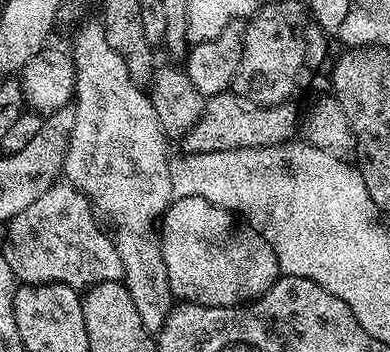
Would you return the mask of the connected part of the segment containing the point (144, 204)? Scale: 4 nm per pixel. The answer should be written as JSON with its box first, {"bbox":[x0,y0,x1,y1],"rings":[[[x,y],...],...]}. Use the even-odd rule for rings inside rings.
{"bbox":[62,20,175,335],"rings":[[[100,20],[87,21],[78,29],[73,39],[71,56],[73,66],[76,67],[73,100],[76,115],[62,174],[68,184],[75,186],[93,203],[94,212],[107,223],[109,221],[114,245],[119,250],[120,263],[123,264],[122,282],[134,300],[135,311],[138,312],[144,329],[150,335],[156,335],[161,332],[162,325],[175,304],[166,264],[163,263],[160,236],[154,231],[155,224],[175,199],[171,191],[169,167],[171,141],[159,125],[150,96],[130,79],[127,61],[110,47]]]}

